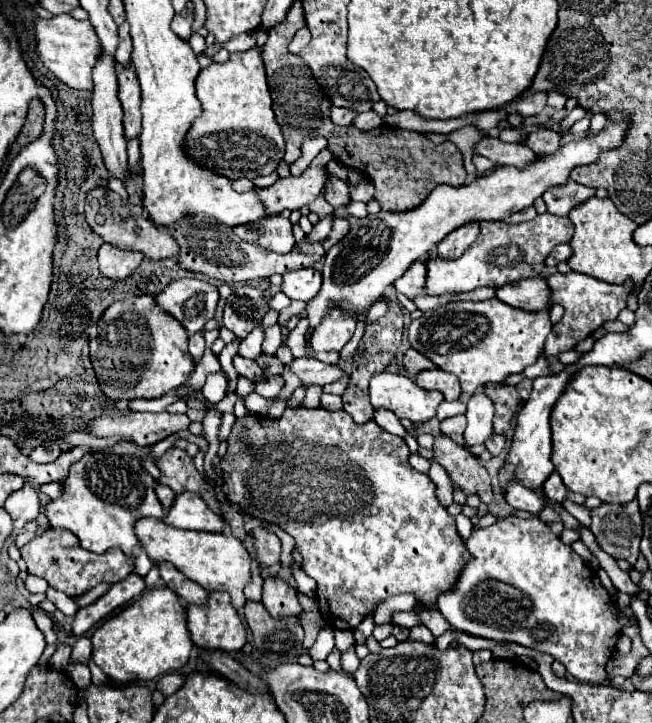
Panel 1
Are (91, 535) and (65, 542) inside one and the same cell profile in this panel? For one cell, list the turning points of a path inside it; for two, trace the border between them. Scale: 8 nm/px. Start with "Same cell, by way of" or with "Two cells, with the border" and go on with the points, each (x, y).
Two cells, with the border (50, 528), (70, 530), (77, 536), (85, 550), (95, 554), (106, 554), (110, 549), (121, 549), (122, 553), (134, 563)

